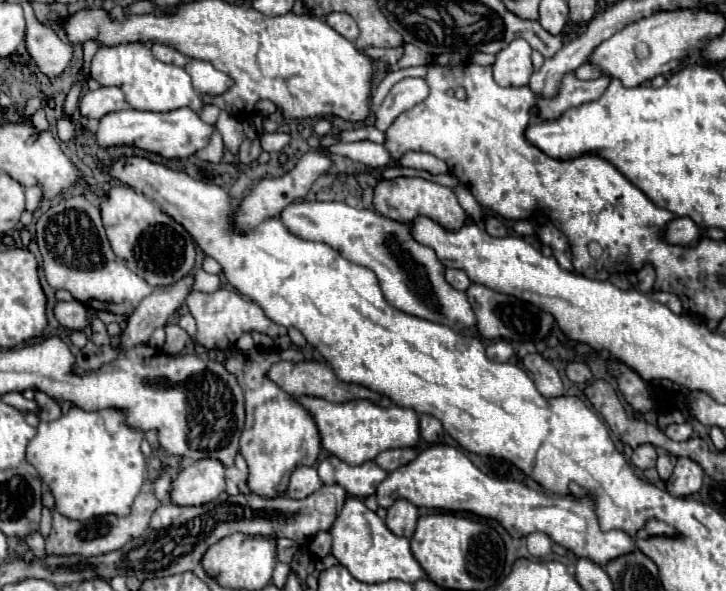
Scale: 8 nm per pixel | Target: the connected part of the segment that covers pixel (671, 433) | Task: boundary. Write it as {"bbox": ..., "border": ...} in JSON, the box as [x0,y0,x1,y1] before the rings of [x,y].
{"bbox":[664,423,694,441],"border":[[[682,423],[682,425],[668,425],[664,433],[666,433],[672,441],[688,441],[688,439],[694,435],[694,429],[692,429],[692,425]]]}

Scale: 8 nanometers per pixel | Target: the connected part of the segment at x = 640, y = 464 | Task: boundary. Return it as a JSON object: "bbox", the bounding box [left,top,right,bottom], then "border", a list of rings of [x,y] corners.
{"bbox":[630,445,656,469],"border":[[[640,445],[634,449],[632,457],[630,457],[630,463],[636,467],[636,469],[650,469],[656,465],[656,449],[652,445]]]}

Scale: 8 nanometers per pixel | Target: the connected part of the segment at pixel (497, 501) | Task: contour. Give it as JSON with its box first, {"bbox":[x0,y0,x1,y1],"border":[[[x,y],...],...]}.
{"bbox":[376,445,680,565],"border":[[[448,445],[428,447],[422,453],[418,453],[418,457],[410,465],[392,471],[378,485],[376,497],[378,497],[378,505],[384,509],[392,507],[400,499],[406,499],[416,507],[442,509],[442,511],[466,511],[478,517],[496,519],[514,539],[540,531],[546,533],[554,543],[572,551],[576,557],[586,557],[596,565],[608,565],[610,561],[636,551],[636,539],[680,537],[680,533],[674,527],[658,519],[648,519],[646,525],[634,537],[620,529],[602,531],[596,517],[594,495],[578,487],[576,483],[570,485],[568,495],[540,493],[518,481],[488,477],[478,467],[474,467],[472,461],[460,449]]]}

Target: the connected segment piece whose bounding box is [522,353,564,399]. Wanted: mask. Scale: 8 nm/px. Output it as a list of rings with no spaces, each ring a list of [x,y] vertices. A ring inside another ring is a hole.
[[[534,353],[534,355],[526,355],[522,359],[526,371],[532,375],[534,379],[534,385],[536,389],[546,397],[546,399],[552,399],[552,397],[562,397],[564,395],[564,387],[562,387],[562,379],[558,375],[558,371],[554,369],[554,365],[544,359],[542,355]]]

